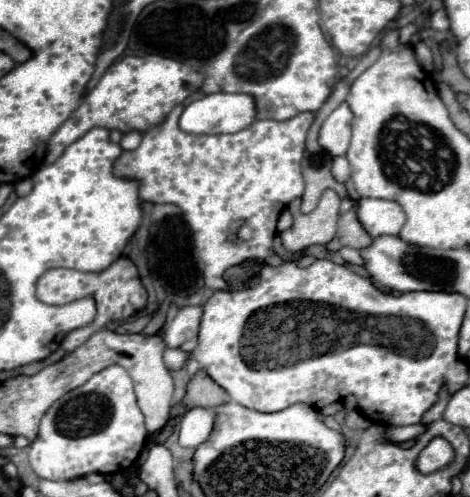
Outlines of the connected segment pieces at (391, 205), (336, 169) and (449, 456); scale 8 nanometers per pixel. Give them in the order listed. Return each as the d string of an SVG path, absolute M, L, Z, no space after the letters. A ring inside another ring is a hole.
M346 196L342 200L342 210L350 210L356 206L356 216L360 220L360 224L364 226L364 230L372 236L398 236L400 228L406 222L404 210L400 208L398 202L392 200L378 200L378 198L360 198L360 200L352 200L350 196Z
M336 156L336 158L334 158L332 174L336 176L338 182L346 182L346 180L348 180L348 176L350 176L350 166L348 166L346 156Z
M436 438L432 440L418 456L418 468L420 472L428 474L428 472L434 472L434 470L440 470L444 466L448 466L450 462L454 460L454 452L452 452L452 446L444 440L444 438Z

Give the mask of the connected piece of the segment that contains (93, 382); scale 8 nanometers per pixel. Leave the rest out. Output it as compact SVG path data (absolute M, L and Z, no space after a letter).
M108 366L94 374L86 384L64 394L50 406L50 410L44 414L40 422L38 438L30 444L30 466L40 478L46 480L68 480L94 472L112 474L130 468L136 462L146 440L148 432L144 424L144 414L136 404L132 378L122 366Z

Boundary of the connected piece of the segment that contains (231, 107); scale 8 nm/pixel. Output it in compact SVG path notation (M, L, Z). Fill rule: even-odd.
M222 88L218 90L218 92L208 92L208 96L204 96L204 98L200 98L200 100L194 100L194 102L190 102L186 108L184 108L184 112L182 112L182 116L180 116L180 120L178 120L178 126L180 126L180 130L184 130L184 132L188 132L188 134L228 134L228 132L240 132L240 130L244 130L248 124L252 124L254 120L256 120L256 104L254 104L254 100L252 100L252 96L248 96L248 94L226 94L226 93L242 93L242 92L224 92Z

